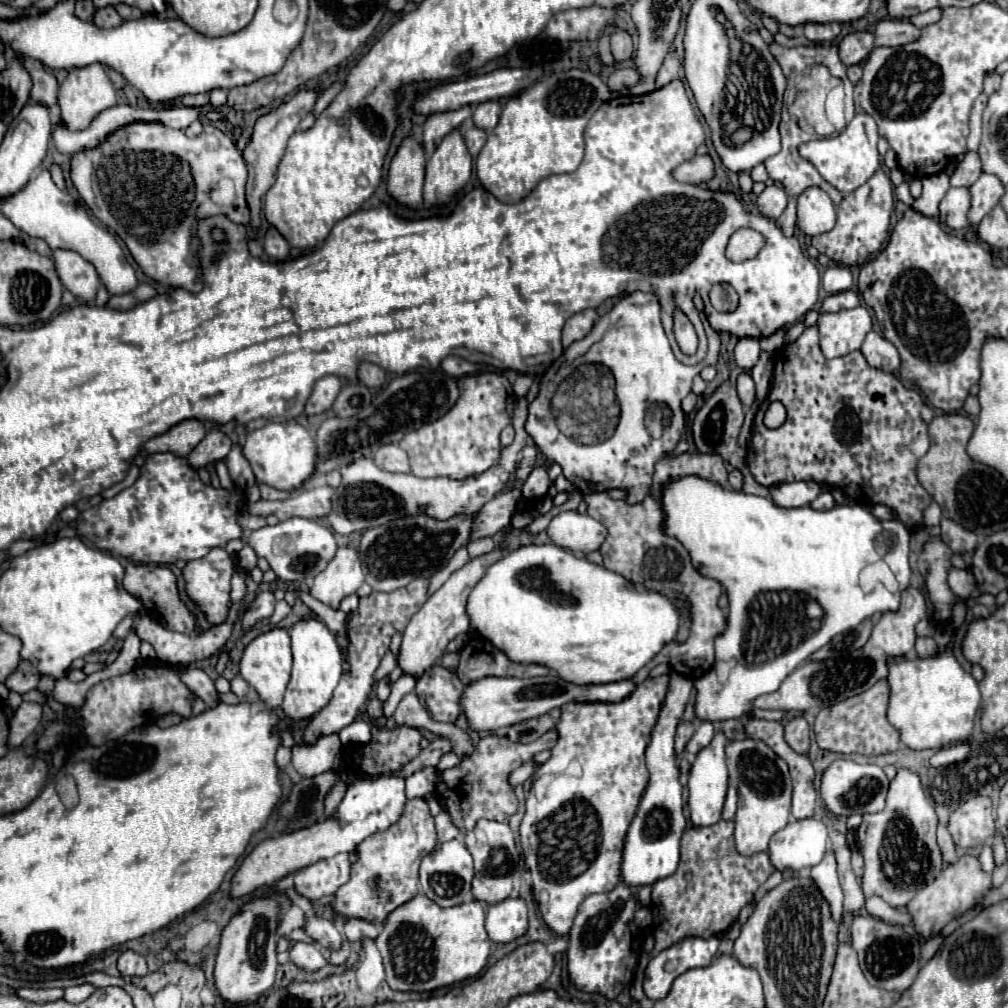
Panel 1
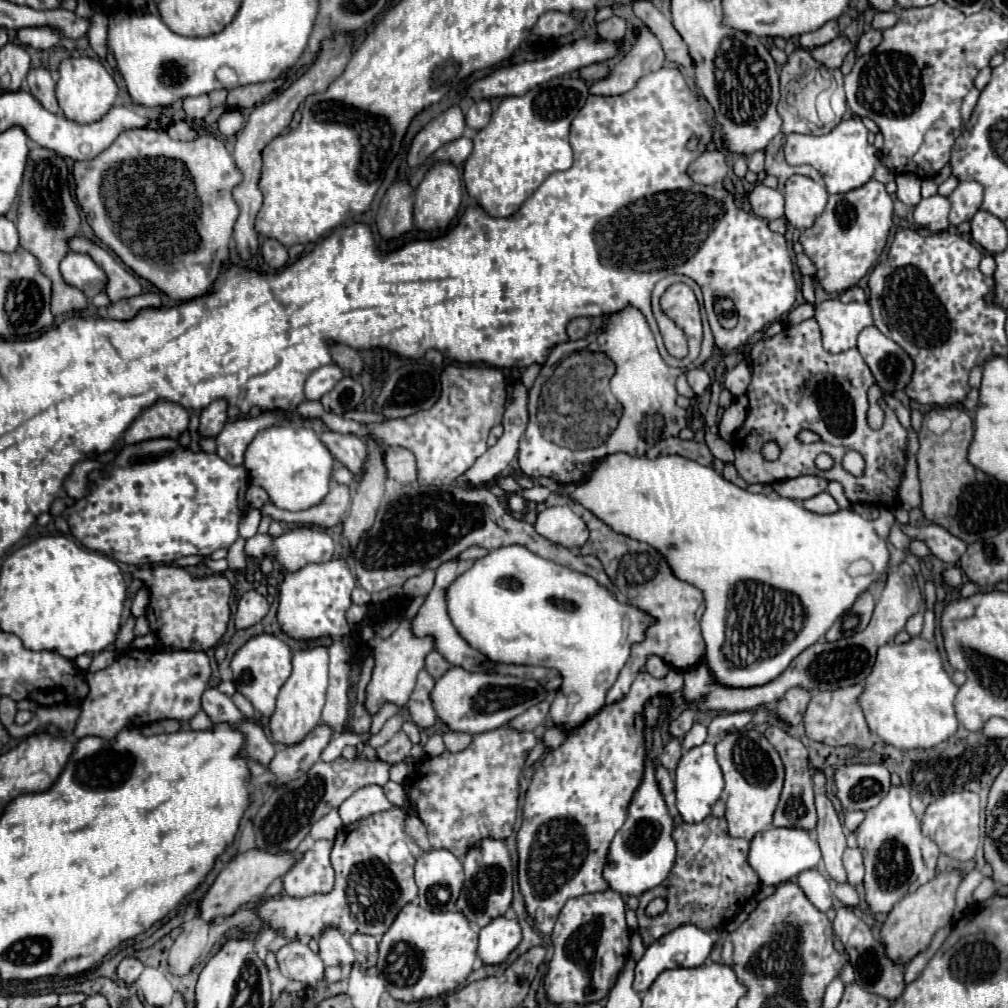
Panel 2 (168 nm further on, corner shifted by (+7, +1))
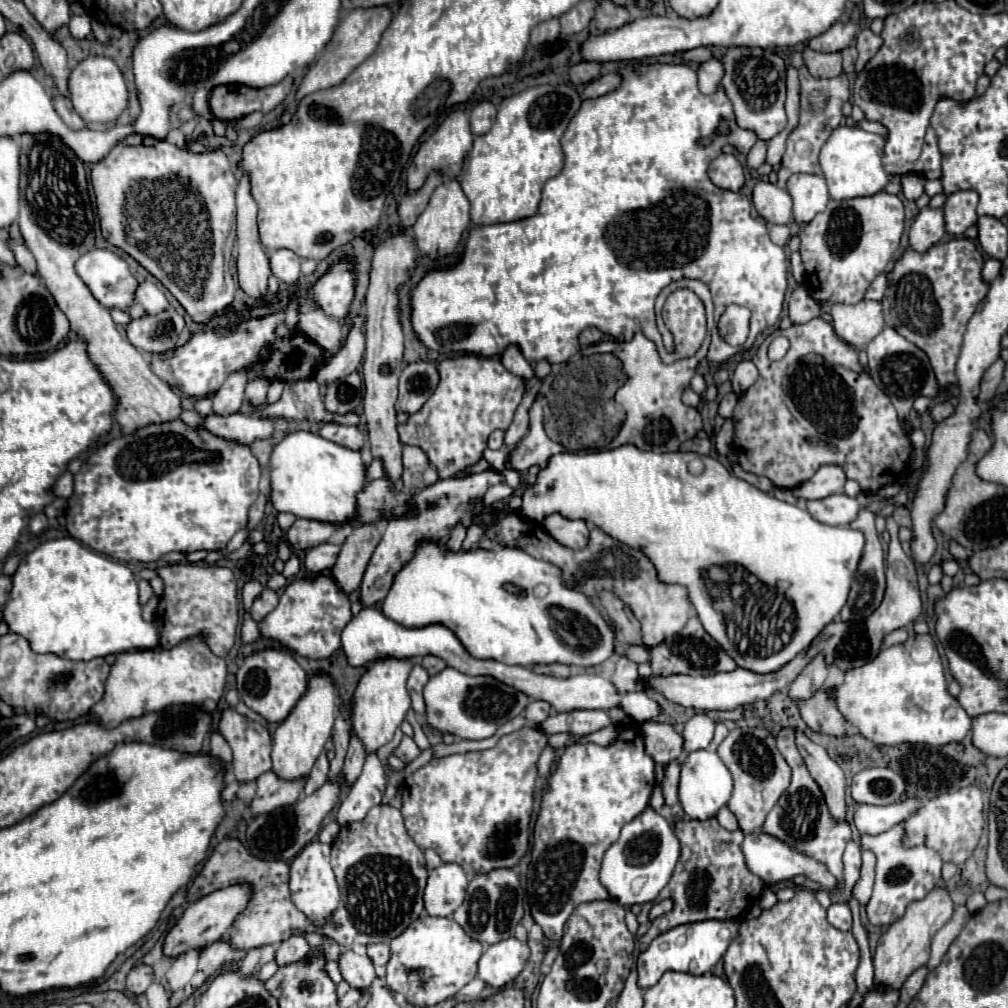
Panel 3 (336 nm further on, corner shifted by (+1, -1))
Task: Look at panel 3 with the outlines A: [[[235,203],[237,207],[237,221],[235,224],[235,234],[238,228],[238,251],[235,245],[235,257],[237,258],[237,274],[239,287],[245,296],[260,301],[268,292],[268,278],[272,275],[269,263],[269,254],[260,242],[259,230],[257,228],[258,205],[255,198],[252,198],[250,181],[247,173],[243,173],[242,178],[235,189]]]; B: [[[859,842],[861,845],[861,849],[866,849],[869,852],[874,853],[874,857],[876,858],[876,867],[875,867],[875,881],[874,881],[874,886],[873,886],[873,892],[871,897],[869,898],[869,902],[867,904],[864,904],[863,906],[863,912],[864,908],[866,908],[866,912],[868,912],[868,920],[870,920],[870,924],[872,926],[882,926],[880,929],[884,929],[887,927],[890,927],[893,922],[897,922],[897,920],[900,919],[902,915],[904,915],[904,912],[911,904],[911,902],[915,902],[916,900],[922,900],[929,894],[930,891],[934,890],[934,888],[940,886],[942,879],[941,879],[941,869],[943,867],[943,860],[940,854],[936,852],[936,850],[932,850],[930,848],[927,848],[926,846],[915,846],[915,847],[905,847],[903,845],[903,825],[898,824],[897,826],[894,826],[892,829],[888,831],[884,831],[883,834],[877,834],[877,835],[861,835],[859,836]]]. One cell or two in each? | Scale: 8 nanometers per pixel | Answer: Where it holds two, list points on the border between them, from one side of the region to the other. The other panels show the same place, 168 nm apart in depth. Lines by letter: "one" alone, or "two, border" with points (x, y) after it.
A: one
B: one

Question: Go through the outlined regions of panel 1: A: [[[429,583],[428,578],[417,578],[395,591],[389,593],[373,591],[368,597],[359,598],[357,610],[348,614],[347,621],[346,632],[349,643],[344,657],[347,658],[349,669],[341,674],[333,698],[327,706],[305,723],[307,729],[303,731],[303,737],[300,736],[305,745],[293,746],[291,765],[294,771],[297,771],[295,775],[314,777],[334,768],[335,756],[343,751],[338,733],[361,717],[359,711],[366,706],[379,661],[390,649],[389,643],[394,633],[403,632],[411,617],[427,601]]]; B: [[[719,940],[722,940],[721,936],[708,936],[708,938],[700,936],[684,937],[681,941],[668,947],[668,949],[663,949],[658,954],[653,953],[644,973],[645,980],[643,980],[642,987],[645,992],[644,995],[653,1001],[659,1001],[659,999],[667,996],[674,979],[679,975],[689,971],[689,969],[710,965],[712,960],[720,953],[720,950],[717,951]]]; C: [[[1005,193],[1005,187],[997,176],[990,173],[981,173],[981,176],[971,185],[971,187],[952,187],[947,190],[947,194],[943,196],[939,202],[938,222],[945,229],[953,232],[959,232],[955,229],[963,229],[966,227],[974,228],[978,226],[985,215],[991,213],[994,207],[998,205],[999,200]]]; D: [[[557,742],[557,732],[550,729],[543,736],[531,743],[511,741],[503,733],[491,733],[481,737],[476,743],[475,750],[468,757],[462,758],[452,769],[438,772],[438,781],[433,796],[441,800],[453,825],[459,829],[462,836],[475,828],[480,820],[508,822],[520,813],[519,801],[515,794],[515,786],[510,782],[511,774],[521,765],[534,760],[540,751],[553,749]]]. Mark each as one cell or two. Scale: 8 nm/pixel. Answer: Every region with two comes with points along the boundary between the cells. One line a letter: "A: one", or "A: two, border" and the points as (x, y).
A: two, border (337, 734), (323, 735), (313, 744), (305, 745)
B: one
C: two, border (968, 188), (969, 206), (966, 220), (969, 226)
D: one

